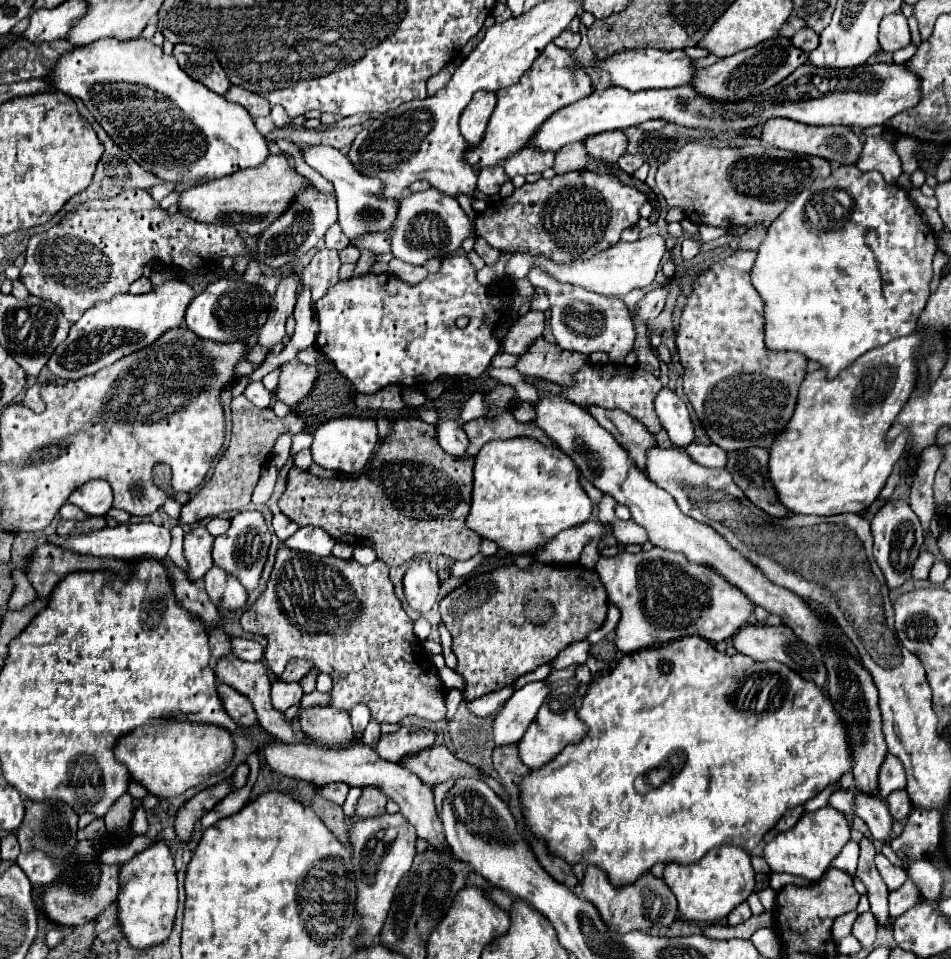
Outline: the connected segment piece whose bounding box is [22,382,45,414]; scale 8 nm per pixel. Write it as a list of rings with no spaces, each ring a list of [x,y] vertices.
[[[38,382],[37,384],[28,389],[22,401],[23,404],[25,404],[27,407],[31,408],[34,412],[37,412],[38,414],[43,412],[43,410],[45,409],[45,405],[41,400],[39,394],[40,389],[41,383]]]

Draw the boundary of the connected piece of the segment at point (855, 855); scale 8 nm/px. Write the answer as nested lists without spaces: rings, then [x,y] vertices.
[[[850,839],[847,844],[843,847],[839,856],[835,858],[828,869],[837,868],[847,872],[850,876],[854,876],[858,859],[859,859],[859,844],[854,840]]]

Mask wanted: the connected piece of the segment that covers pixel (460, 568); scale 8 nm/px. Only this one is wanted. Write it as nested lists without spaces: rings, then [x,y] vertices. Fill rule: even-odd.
[[[477,554],[477,556],[469,558],[467,562],[455,562],[455,564],[451,566],[451,574],[453,574],[453,576],[467,576],[467,574],[471,574],[477,566],[481,566],[481,562],[483,562],[485,558],[487,558],[487,556]]]

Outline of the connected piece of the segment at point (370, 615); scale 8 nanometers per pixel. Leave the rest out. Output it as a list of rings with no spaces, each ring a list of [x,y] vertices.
[[[281,546],[277,550],[275,568],[259,600],[241,614],[241,626],[245,632],[261,634],[267,640],[265,662],[275,676],[281,676],[285,664],[291,658],[309,658],[321,670],[333,678],[331,706],[351,710],[355,704],[367,704],[371,716],[377,722],[401,722],[407,716],[439,722],[445,718],[445,686],[437,668],[429,664],[429,658],[421,642],[413,634],[413,620],[403,610],[401,600],[393,592],[389,580],[389,568],[385,562],[375,560],[369,566],[335,556],[313,556],[305,552]]]

